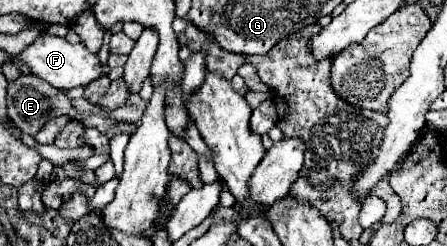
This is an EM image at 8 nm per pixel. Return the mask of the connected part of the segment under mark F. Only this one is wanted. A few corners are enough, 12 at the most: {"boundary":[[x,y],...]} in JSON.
{"boundary":[[38,35],[18,53],[34,75],[64,91],[102,77],[82,43]]}

